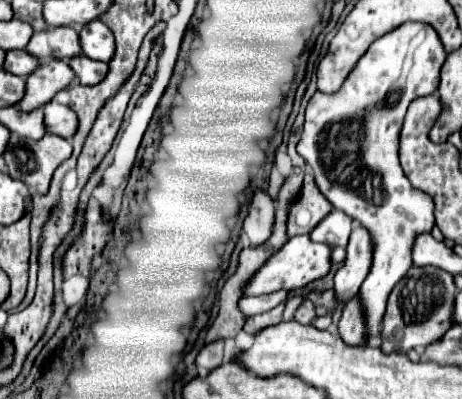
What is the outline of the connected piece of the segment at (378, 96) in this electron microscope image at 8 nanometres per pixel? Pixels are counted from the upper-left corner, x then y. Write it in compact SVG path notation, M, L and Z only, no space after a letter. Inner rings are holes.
M406 22L368 48L338 94L328 96L316 92L306 108L304 132L296 146L298 154L312 166L316 184L332 206L366 226L374 242L374 264L360 288L368 338L378 334L388 294L412 266L414 238L434 228L434 202L428 194L410 186L404 176L398 160L398 140L410 102L436 92L444 60L446 50L438 34L422 22ZM354 118L360 120L366 130L360 158L362 166L368 170L352 170L352 160L340 158L340 140L326 138L336 124L340 126L344 120Z

